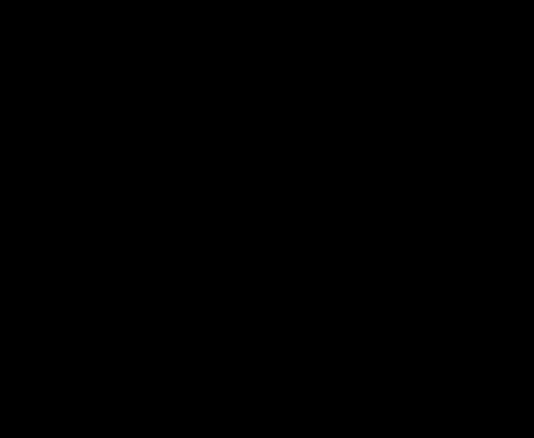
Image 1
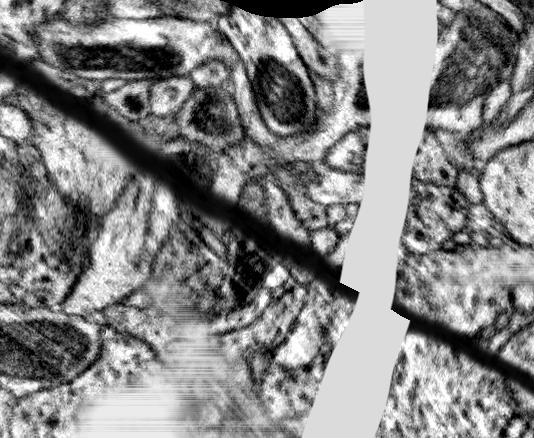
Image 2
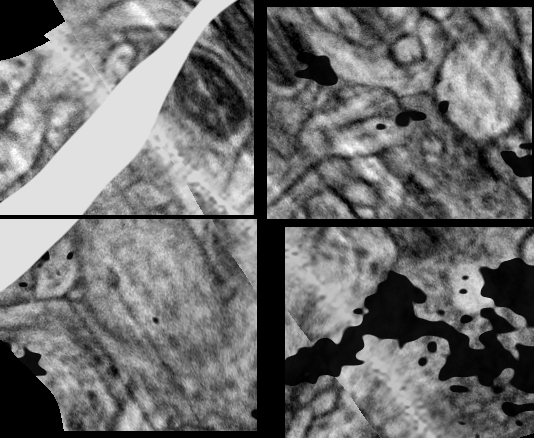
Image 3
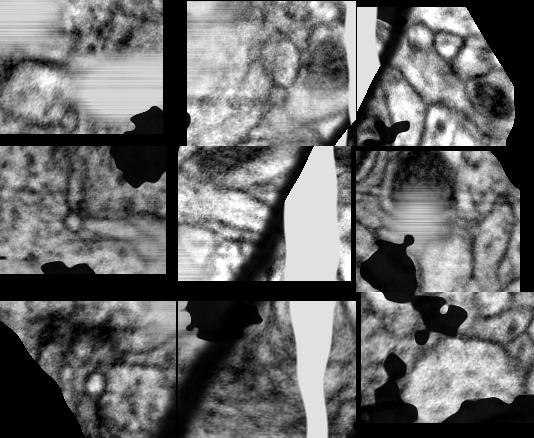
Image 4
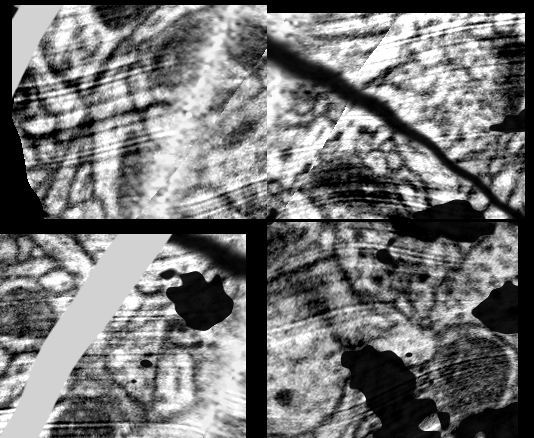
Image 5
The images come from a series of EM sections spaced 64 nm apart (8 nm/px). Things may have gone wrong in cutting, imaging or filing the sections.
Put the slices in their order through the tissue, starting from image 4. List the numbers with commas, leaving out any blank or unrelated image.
4, 3, 5, 2

